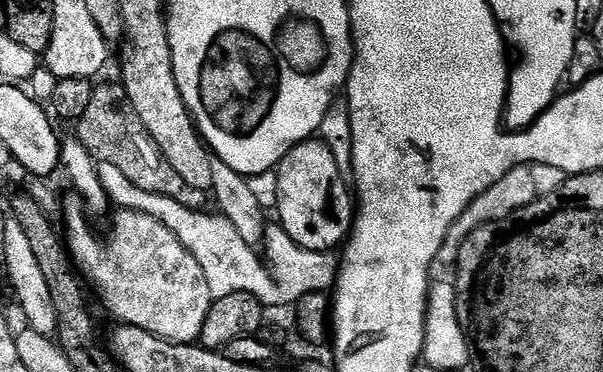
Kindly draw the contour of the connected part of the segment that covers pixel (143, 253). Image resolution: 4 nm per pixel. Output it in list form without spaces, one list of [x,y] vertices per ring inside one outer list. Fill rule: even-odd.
[[[76,192],[70,195],[63,202],[64,244],[76,269],[97,285],[116,321],[143,328],[168,342],[196,343],[214,300],[207,276],[203,276],[203,268],[199,268],[199,260],[185,250],[185,245],[167,224],[134,210],[118,209],[117,215],[112,215],[113,239],[104,242],[89,223],[91,218],[81,195]]]

